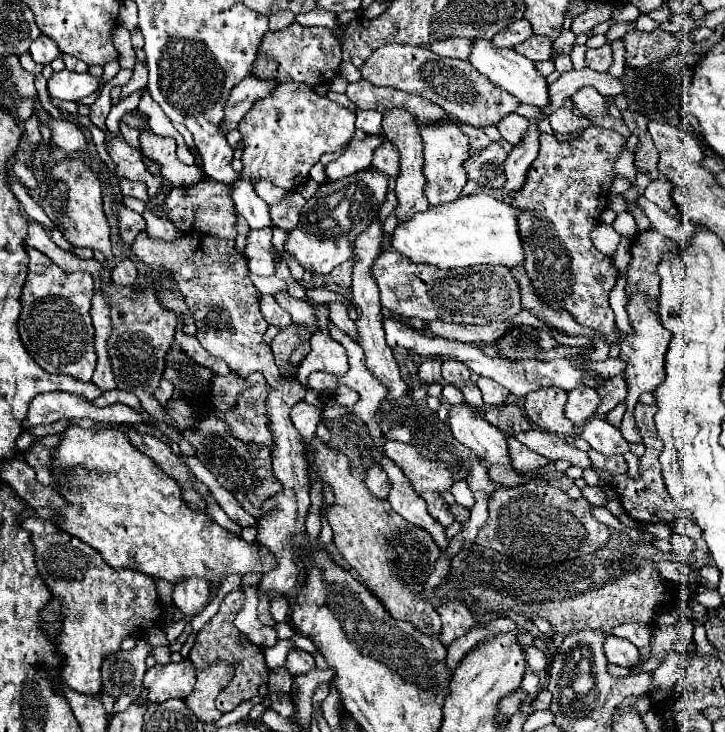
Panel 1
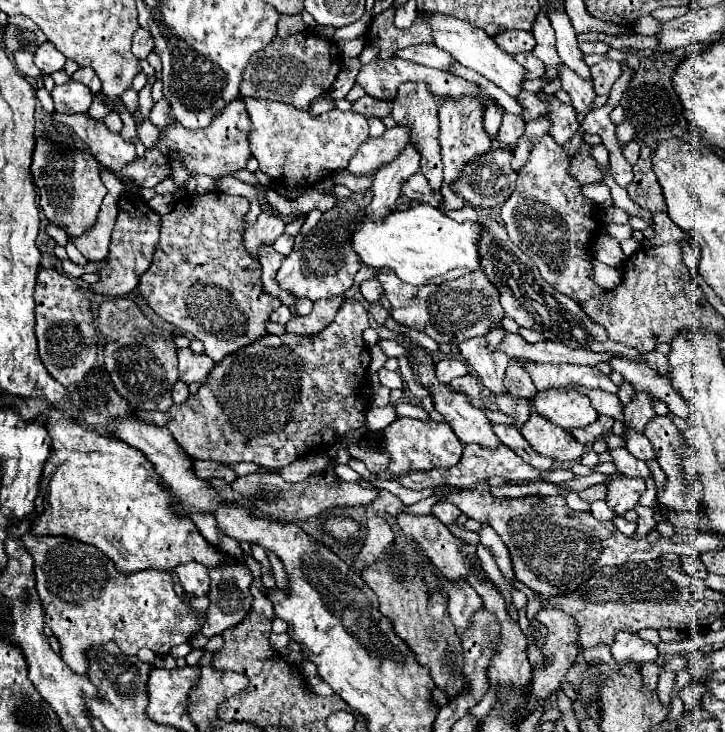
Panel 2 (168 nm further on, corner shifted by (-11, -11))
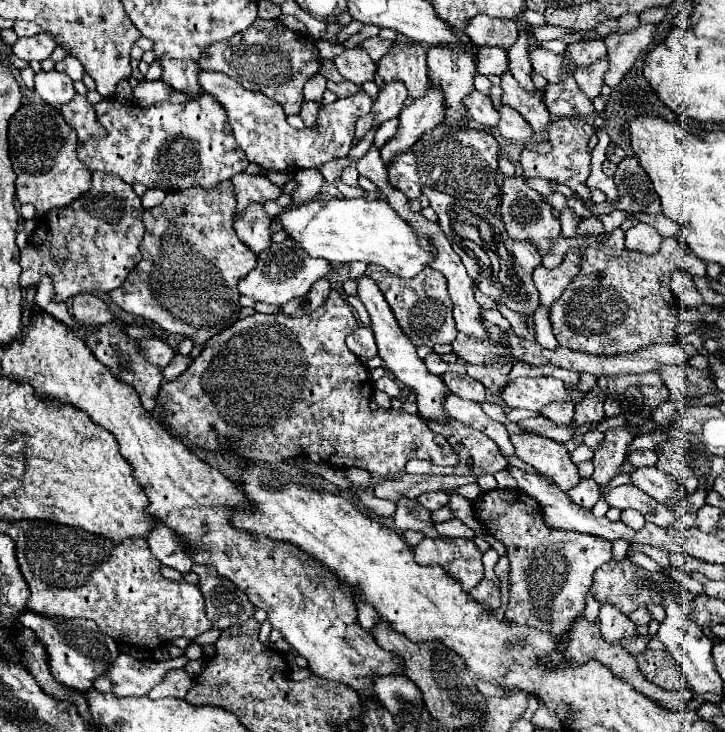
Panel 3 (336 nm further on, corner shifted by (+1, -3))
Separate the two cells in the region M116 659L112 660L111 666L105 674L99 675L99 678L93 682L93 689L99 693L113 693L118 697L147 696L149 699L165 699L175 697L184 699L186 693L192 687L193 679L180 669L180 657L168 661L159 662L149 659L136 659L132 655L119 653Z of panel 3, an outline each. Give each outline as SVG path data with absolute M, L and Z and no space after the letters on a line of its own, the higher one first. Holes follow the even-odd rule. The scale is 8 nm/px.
M119 653L112 660L105 674L93 682L93 689L99 693L113 693L118 697L147 696L158 685L168 670L180 669L180 657L159 662L136 659L132 655Z
M183 669L168 670L167 674L162 678L162 681L150 690L147 697L153 700L168 697L184 699L186 693L192 687L192 683L193 679Z

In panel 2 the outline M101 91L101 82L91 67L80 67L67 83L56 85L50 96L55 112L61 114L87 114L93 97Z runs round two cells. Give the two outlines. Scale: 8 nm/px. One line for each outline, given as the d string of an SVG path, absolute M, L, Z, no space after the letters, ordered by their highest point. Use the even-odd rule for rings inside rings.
M80 67L71 76L73 81L84 84L84 86L89 87L89 91L93 94L99 93L101 91L101 82L91 67Z
M69 79L67 83L56 85L50 93L55 112L61 114L87 114L95 94L84 84Z

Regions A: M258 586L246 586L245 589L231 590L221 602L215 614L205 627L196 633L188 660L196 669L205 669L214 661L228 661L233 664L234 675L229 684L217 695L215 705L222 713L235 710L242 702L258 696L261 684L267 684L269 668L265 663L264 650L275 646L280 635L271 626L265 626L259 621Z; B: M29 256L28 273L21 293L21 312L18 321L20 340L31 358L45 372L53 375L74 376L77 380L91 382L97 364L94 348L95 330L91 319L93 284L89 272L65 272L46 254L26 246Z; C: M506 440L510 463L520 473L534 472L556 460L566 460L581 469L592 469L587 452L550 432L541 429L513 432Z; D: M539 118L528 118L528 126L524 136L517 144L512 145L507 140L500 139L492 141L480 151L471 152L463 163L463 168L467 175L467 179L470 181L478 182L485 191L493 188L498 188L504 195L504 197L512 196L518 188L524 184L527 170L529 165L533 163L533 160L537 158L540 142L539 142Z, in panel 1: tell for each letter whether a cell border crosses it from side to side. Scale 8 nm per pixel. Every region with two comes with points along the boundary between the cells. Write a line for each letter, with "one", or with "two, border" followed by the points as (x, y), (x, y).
A: two, border (244, 589), (243, 607), (233, 623), (244, 636), (263, 650)
B: one
C: two, border (509, 436), (515, 437), (527, 447), (542, 455), (550, 463)
D: two, border (513, 145), (503, 162), (505, 181), (499, 188)

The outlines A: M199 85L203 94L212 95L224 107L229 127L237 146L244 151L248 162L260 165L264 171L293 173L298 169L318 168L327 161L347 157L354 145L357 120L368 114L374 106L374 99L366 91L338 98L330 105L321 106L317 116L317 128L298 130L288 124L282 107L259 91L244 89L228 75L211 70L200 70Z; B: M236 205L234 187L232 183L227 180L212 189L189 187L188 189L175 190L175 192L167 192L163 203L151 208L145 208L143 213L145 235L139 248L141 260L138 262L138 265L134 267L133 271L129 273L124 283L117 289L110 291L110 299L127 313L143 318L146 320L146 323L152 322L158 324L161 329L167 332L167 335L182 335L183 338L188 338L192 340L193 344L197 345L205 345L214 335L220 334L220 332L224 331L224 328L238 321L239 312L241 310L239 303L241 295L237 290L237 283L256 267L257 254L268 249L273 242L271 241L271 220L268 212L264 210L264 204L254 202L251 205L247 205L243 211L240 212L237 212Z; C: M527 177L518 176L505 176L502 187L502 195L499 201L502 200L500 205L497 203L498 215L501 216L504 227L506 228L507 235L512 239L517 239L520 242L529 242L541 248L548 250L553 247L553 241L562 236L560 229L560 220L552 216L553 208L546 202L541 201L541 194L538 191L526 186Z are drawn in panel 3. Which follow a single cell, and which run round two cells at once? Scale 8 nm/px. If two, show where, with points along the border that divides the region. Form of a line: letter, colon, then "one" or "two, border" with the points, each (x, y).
A: one
B: two, border (236, 211), (233, 215), (233, 229), (237, 236), (256, 254)
C: one

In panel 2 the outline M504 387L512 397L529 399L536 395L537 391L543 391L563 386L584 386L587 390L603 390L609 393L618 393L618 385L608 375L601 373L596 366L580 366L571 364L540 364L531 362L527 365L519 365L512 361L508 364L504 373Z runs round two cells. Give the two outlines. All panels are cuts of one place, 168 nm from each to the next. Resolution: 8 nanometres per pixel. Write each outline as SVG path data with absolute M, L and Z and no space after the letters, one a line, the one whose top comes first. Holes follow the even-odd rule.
M512 361L508 364L506 372L504 373L504 387L508 389L508 393L512 397L529 399L536 395L538 389L533 384L531 377L527 371L523 368L523 365L519 365Z
M531 362L523 365L533 384L539 391L563 386L584 386L587 390L603 390L618 393L618 385L608 375L601 373L596 366L571 364L540 364Z

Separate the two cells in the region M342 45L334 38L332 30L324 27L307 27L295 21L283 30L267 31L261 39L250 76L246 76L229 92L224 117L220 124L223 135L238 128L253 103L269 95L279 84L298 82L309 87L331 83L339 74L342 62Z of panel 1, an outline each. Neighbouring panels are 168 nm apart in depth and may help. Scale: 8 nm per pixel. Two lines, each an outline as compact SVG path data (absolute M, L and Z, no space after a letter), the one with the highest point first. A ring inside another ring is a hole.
M295 21L291 26L283 30L267 31L261 39L257 56L253 62L250 76L263 81L273 81L276 84L287 82L298 82L309 85L309 87L319 86L320 84L331 83L339 74L340 64L342 62L342 45L334 38L332 30L324 27L307 27Z
M246 76L239 84L235 85L229 92L224 117L220 124L223 135L230 130L238 128L240 120L247 115L253 103L269 95L278 84L273 81L258 80L258 78Z

